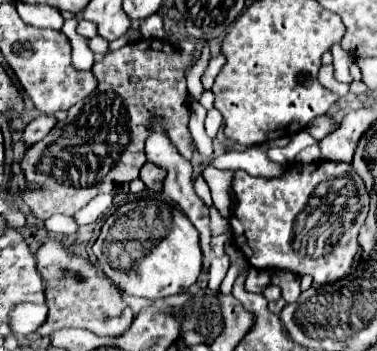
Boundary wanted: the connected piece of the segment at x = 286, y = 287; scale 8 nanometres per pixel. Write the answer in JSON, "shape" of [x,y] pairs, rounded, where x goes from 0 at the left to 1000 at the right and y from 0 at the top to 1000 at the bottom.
{"shape":[[[737,775],[721,786],[721,809],[743,815],[748,849],[759,860],[780,860],[796,843],[796,786],[775,775]]]}

